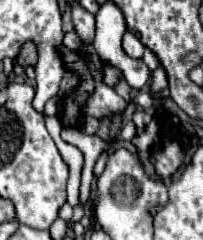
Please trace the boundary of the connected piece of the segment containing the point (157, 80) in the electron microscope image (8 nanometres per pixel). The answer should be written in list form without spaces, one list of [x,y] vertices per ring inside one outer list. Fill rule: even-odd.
[[[158,68],[158,70],[152,72],[152,92],[156,94],[156,92],[160,92],[164,88],[168,88],[168,78],[166,78],[164,68]]]

